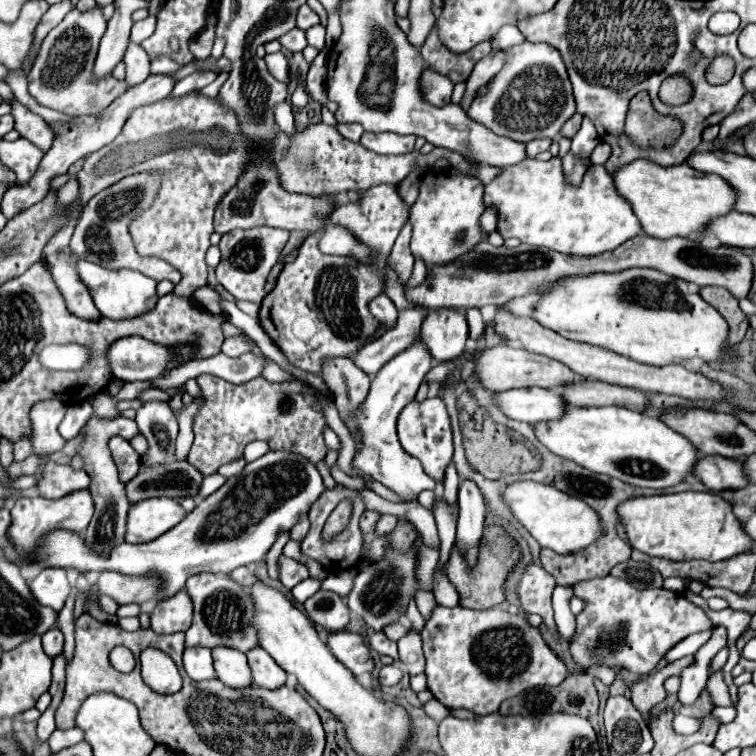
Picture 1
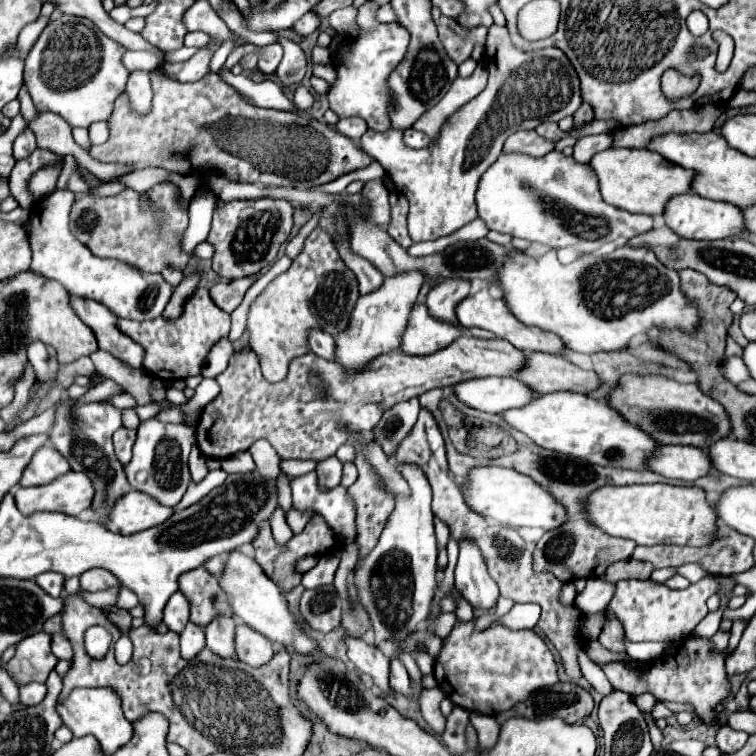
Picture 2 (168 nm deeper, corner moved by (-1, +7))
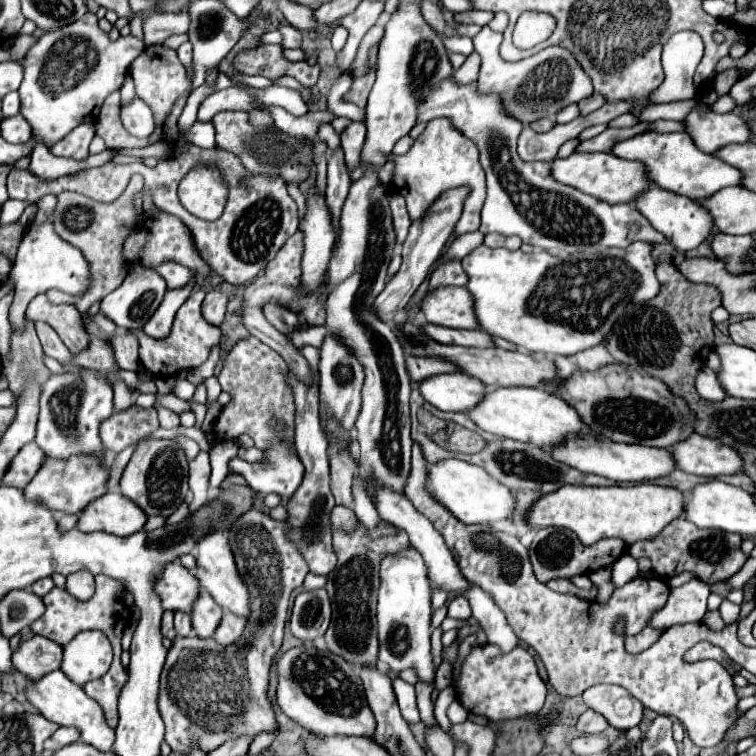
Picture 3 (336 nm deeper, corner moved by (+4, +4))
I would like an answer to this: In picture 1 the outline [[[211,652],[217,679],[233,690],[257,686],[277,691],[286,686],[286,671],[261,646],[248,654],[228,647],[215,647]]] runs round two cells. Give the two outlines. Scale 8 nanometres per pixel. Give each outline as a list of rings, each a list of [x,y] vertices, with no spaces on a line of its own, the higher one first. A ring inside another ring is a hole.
[[[256,647],[246,654],[253,678],[253,686],[277,691],[286,686],[287,674],[262,647]]]
[[[228,647],[211,650],[217,679],[233,690],[248,690],[253,687],[253,678],[246,654]]]

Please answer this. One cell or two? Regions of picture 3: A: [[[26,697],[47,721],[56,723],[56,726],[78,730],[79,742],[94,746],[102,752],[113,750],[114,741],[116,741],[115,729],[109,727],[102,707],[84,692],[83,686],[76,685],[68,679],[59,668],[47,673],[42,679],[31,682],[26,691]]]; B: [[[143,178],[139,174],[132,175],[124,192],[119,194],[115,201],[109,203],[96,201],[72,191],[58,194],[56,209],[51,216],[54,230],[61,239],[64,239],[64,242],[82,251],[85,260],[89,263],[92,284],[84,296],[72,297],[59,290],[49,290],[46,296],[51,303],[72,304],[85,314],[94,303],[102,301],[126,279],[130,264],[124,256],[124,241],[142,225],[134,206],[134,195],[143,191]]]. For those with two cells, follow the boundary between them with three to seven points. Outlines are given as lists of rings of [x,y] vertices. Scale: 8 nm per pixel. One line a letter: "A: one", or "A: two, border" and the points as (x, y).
A: one
B: one

